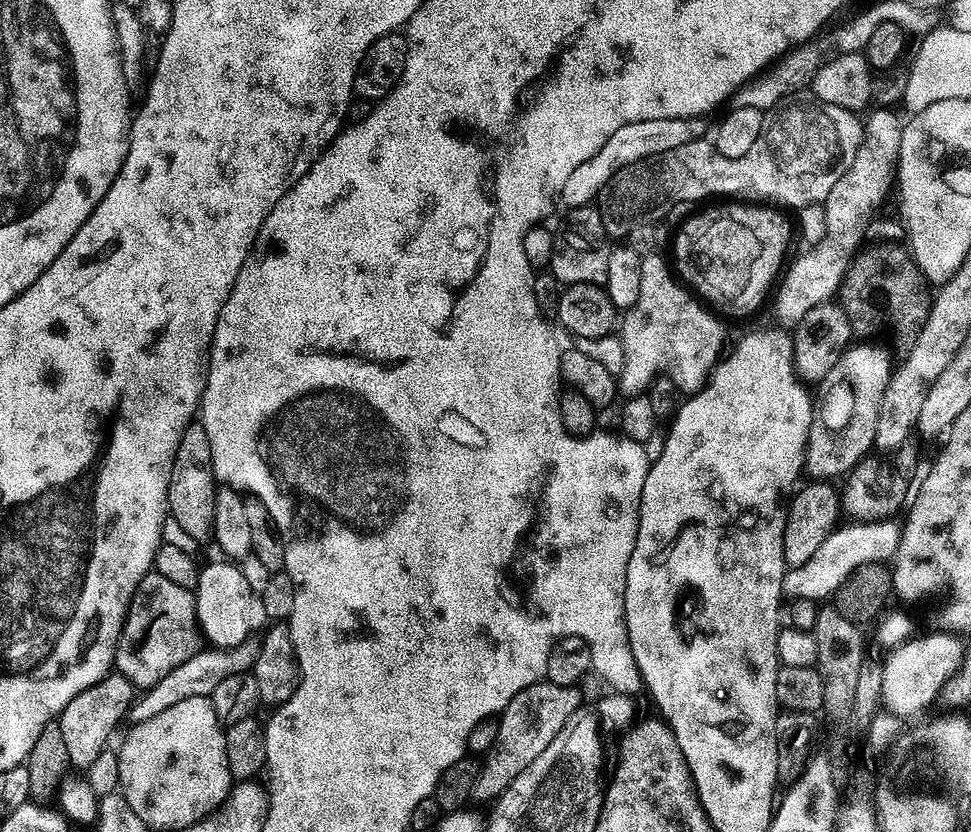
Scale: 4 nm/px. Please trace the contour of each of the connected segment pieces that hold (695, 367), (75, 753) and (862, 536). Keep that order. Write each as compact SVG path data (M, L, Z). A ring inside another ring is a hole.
M653 250L641 255L642 286L638 302L623 313L618 328L618 337L625 348L625 366L618 375L618 384L623 391L625 388L625 393L640 394L663 370L672 376L681 393L691 394L704 387L713 365L725 351L724 328L695 295L692 297L672 277L667 262L658 253Z
M109 674L94 686L70 698L67 706L60 711L58 723L62 730L62 742L66 742L69 765L85 770L100 756L108 735L116 728L116 719L121 719L122 709L133 699L134 686L119 674Z
M896 520L848 522L829 534L822 545L818 546L813 557L808 558L802 566L791 567L784 575L783 593L791 599L807 599L822 602L839 591L850 574L858 566L891 561L900 545L901 525Z

